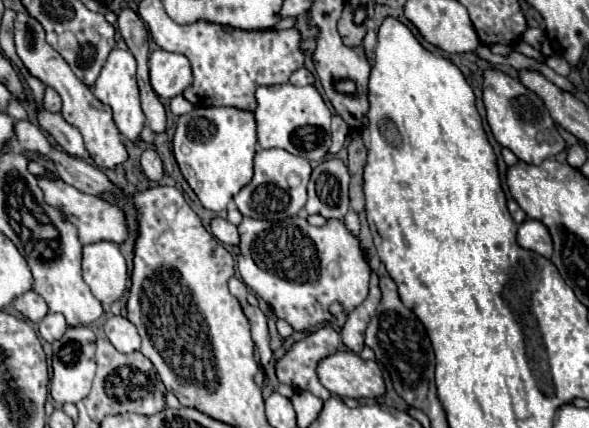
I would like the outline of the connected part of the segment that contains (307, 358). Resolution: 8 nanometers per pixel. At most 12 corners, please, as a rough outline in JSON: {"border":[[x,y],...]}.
{"border":[[331,325],[305,333],[277,361],[279,381],[327,401],[315,365],[339,347]]}

